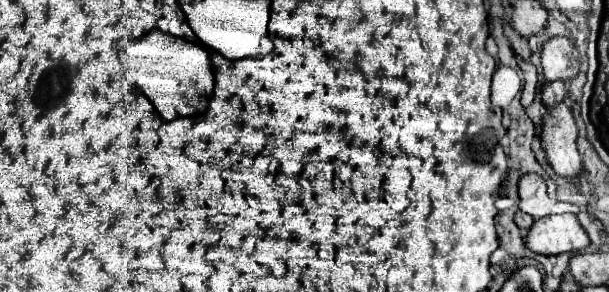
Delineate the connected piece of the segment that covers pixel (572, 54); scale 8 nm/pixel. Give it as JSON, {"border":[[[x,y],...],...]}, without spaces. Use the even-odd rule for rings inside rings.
{"border":[[[566,36],[548,40],[542,48],[542,68],[548,82],[572,80],[580,70],[574,44]]]}

